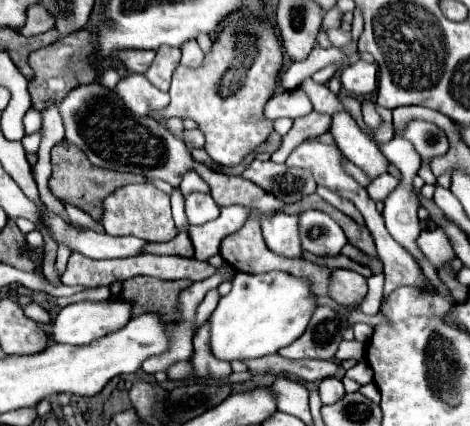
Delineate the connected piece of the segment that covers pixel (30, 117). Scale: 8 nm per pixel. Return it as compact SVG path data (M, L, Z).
M30 108L28 114L24 116L24 126L26 126L26 134L32 134L32 132L36 132L38 128L42 128L42 116L40 116L40 110Z

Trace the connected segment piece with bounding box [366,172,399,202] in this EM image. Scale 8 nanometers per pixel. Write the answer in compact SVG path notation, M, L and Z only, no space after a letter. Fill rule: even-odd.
M380 174L378 178L374 178L372 180L372 184L366 188L368 190L368 194L370 194L370 198L372 200L384 200L396 186L398 186L398 178L394 178L392 174Z

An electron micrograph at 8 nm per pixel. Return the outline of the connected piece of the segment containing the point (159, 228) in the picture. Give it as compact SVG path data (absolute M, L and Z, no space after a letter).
M150 182L144 184L130 184L104 200L104 216L102 226L110 236L138 236L148 242L168 242L172 240L178 230L172 220L170 212L170 196L162 190L154 188Z

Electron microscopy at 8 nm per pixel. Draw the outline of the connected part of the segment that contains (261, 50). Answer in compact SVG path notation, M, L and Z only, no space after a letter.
M234 14L226 18L212 52L200 68L178 66L172 76L170 104L160 118L192 118L206 136L204 150L222 166L238 166L270 136L272 122L264 118L264 104L272 98L282 70L282 46L268 20Z

